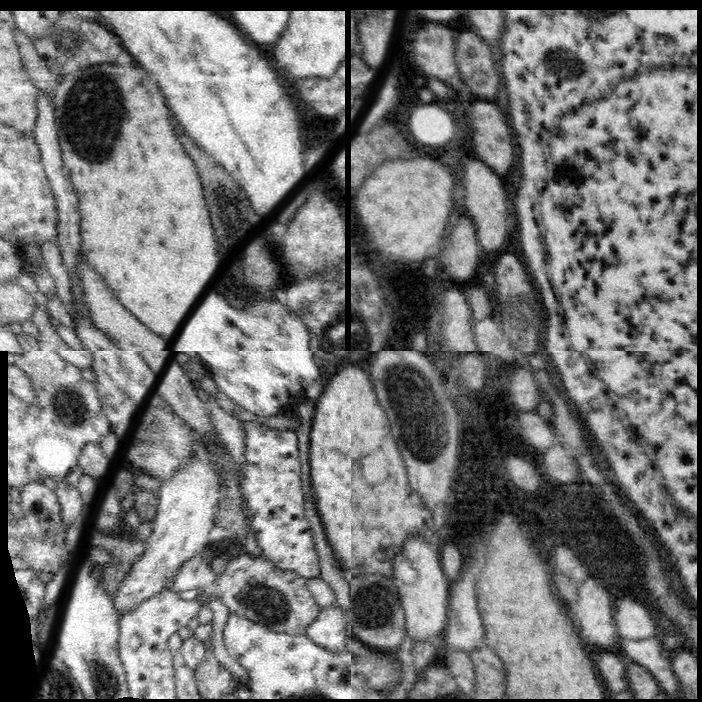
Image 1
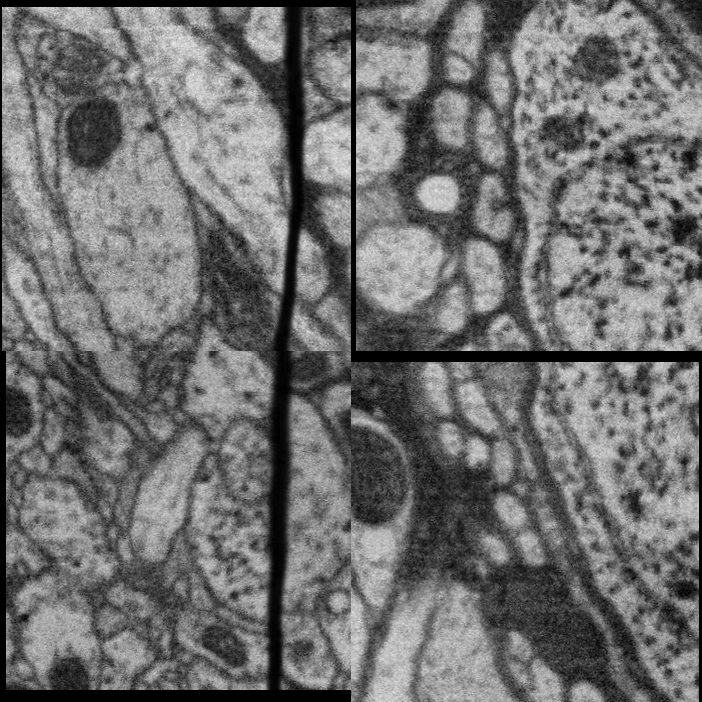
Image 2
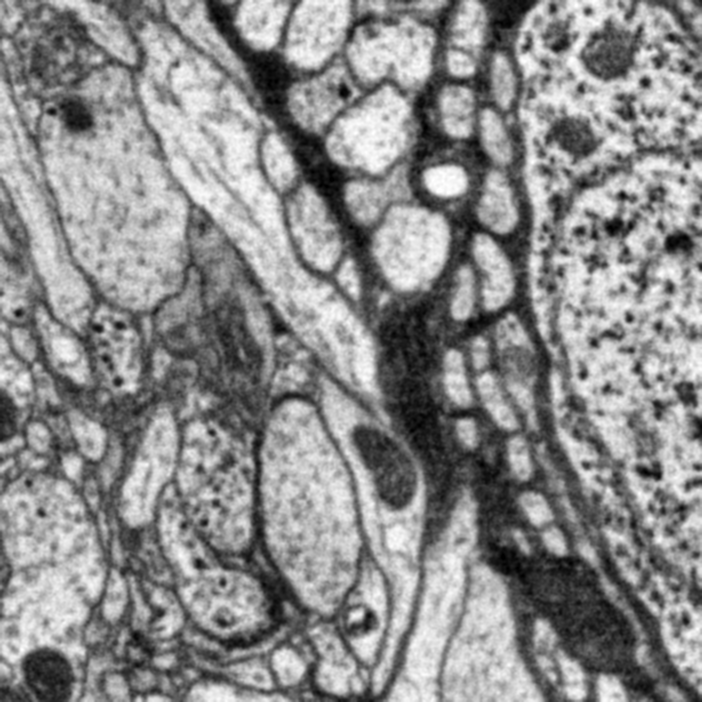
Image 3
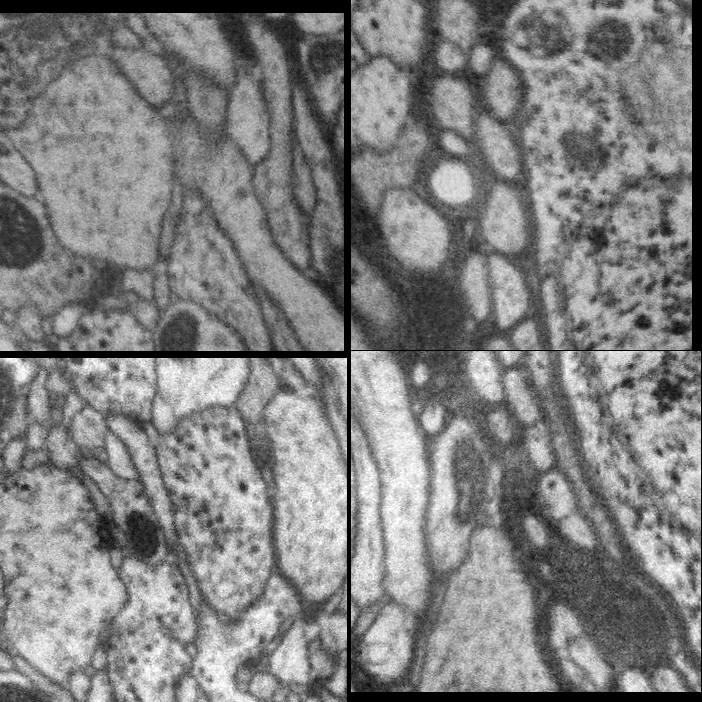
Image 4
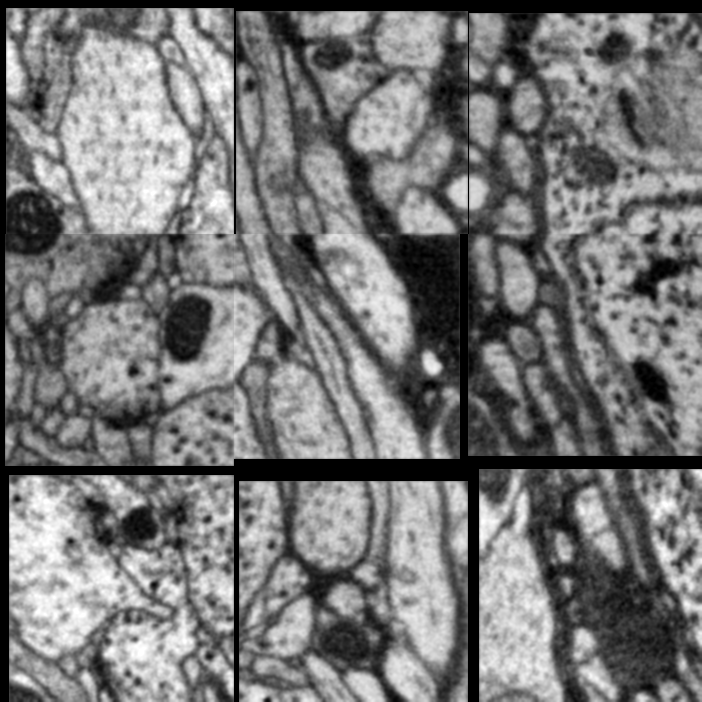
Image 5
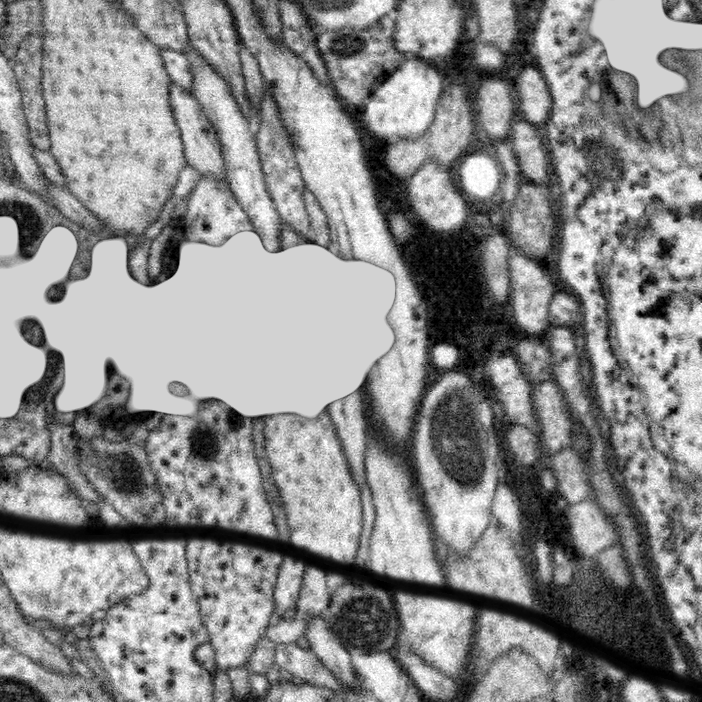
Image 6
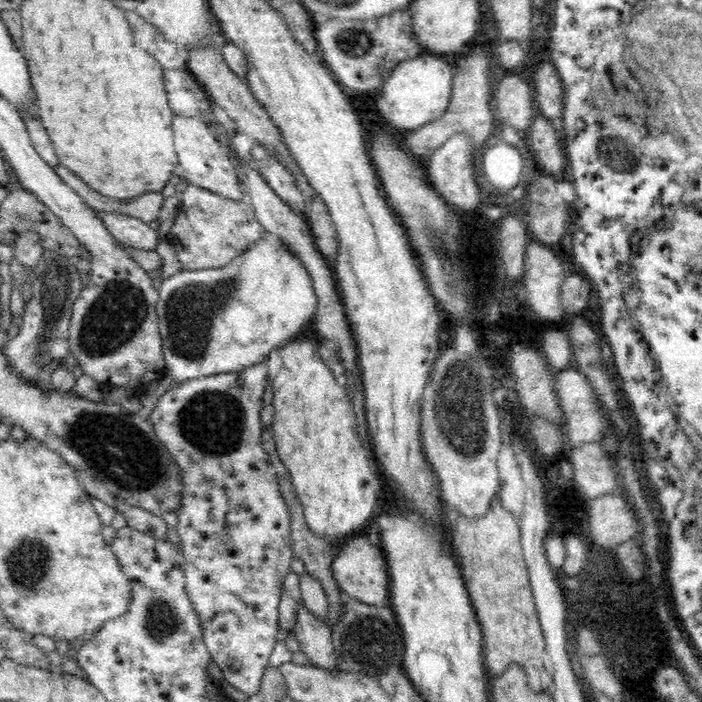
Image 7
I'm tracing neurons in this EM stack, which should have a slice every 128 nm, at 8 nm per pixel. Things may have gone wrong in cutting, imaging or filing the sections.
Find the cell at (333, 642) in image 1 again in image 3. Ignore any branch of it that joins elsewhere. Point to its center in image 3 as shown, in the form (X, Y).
(291, 670)

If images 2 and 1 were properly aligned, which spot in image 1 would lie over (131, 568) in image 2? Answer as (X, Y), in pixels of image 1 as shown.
(161, 530)

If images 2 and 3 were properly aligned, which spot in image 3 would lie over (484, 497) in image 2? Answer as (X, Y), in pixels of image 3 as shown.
(494, 493)

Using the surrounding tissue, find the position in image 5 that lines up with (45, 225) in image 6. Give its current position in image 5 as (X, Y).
(58, 224)

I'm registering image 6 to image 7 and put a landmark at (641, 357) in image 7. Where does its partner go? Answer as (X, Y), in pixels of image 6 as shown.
(631, 368)

